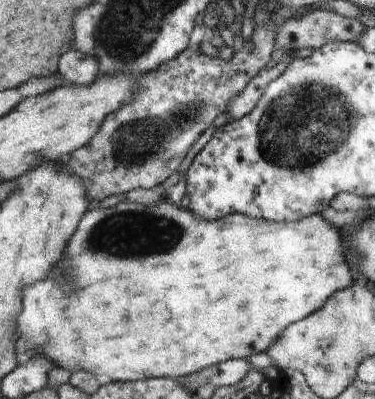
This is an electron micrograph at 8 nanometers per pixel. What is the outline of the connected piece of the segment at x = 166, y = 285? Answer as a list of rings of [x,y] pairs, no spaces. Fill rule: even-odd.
[[[160,199],[156,204],[138,204],[126,202],[107,208],[91,208],[78,226],[78,234],[74,234],[74,242],[70,242],[70,250],[66,250],[66,258],[54,266],[54,274],[50,278],[36,282],[26,290],[26,310],[22,310],[22,330],[18,336],[30,338],[34,346],[38,346],[42,356],[49,358],[56,367],[68,372],[90,372],[94,376],[108,376],[113,382],[136,382],[156,377],[183,378],[210,366],[220,365],[230,359],[253,357],[254,354],[265,353],[277,338],[293,325],[309,314],[316,313],[318,308],[340,288],[350,284],[348,268],[342,260],[342,244],[340,236],[336,236],[336,228],[326,224],[320,216],[302,218],[296,222],[276,224],[264,218],[248,218],[243,214],[229,214],[220,220],[206,220],[194,215],[185,204],[172,204],[171,200]]]

